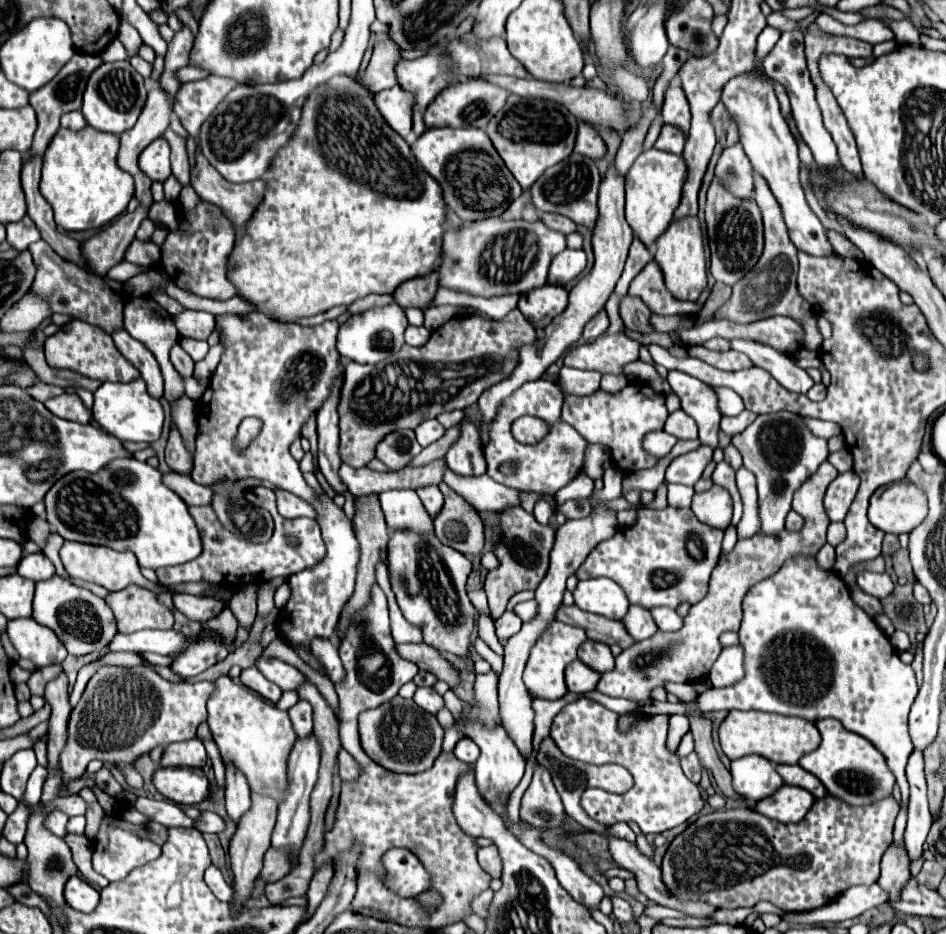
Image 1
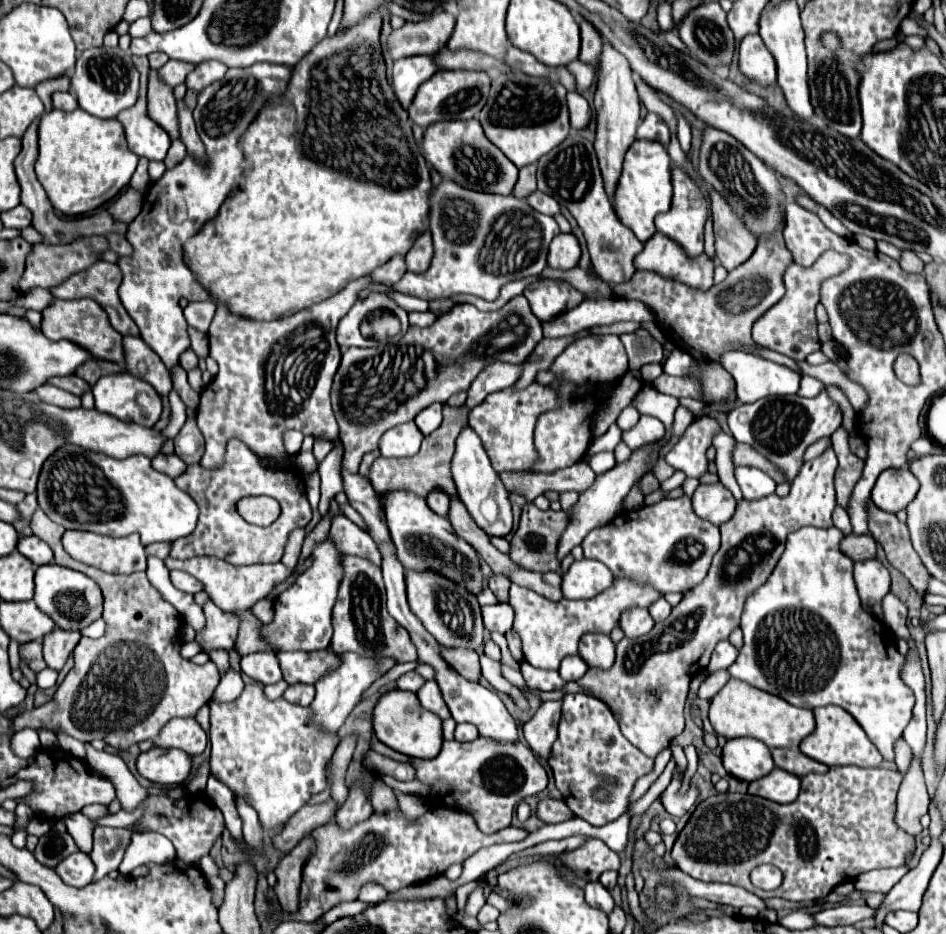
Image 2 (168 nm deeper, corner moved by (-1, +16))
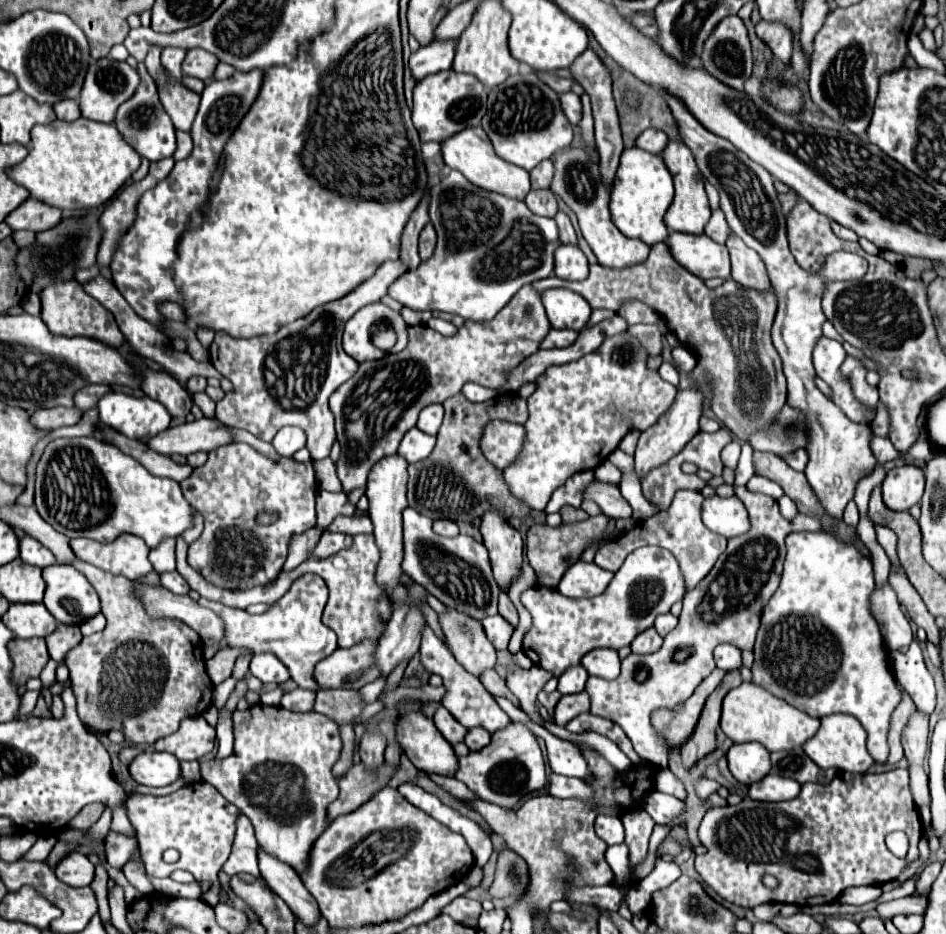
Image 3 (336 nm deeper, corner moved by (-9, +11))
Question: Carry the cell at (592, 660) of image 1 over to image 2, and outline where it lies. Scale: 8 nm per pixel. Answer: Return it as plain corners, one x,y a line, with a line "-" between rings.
584,634
580,640
580,658
590,668
610,668
614,664
614,642
606,634

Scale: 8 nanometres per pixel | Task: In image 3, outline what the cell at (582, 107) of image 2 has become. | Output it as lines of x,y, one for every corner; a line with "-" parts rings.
570,91
570,93
560,95
560,101
562,101
562,109
564,109
568,121
570,121
574,127
578,127
580,121
582,121
582,101
580,101
580,97

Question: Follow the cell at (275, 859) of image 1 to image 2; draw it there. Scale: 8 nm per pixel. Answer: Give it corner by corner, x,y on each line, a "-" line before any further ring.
328,798
328,802
324,802
324,804
304,806
302,810
298,810
288,820
288,824
284,826
284,830
274,838
274,846
278,850
282,850
282,852
290,852
306,834
310,834
318,826
330,822
334,818
336,806
338,804
332,798

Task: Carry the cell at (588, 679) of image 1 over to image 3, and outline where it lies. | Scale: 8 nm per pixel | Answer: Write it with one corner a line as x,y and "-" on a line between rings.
572,665
570,669
566,669
560,679
558,679
558,691
562,695
570,695
570,693
580,693
584,691
588,679
588,671
582,665

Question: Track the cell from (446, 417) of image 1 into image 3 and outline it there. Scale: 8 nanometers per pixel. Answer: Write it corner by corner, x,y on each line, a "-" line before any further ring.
468,383
468,385
464,385
462,395
464,395
468,401
472,401
472,403
480,403
480,401
488,401
488,399
496,397
498,393
496,393
494,389
484,389
484,387
476,385
476,383

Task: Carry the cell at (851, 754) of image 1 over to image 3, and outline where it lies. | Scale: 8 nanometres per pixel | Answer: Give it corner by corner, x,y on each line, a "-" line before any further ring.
828,715
822,717
822,725
818,733
804,743
804,753
820,765
820,769
840,769
840,771
850,771
850,773
868,773
868,769
876,763
874,757
868,753
866,747
866,731
860,725
860,721
852,715

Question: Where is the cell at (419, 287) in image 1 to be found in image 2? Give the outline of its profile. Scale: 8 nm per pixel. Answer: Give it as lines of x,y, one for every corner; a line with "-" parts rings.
422,232
416,240
414,246
410,248
410,252
406,254
406,266
410,272
426,272
426,268
430,266
430,260
434,256
434,248
432,248
432,236
430,232

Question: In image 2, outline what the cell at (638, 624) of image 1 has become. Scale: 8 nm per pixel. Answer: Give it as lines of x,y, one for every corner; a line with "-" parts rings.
632,608
622,614
620,628
628,638
640,638
654,628
654,620
646,608

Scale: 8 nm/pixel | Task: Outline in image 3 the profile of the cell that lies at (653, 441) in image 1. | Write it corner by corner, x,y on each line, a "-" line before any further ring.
620,333
616,337
608,337
594,353
588,353
578,361
548,367
548,371
536,381
536,391
528,397
530,417
524,423
528,433
524,453
520,453
520,461
516,461
516,465
510,465
504,471
504,481
516,499
530,509
542,511
554,489
564,485
564,481
574,473
594,469
606,461
630,429
646,431
656,425
656,421
672,407
678,389
662,381
658,371
648,371
646,359
648,355
636,339
630,333

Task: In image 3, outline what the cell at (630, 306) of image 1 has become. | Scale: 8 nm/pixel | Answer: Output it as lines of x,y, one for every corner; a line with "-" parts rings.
568,147
556,153
554,155
554,179
552,179
550,191
558,195
576,213
580,231
602,267
626,269
630,265
640,265
648,259
650,247
646,243
640,243
638,239
624,237
618,231
618,227
612,223
612,217
610,217
612,189
608,189
608,185
602,179
600,161
596,153
592,153
586,147

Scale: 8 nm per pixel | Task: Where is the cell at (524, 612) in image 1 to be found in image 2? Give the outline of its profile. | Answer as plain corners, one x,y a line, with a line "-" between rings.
616,580
612,588
600,592
600,596
588,600
558,600
552,602
528,588
518,584
510,586
510,606
514,608
514,630
522,640
524,660
534,668
542,670
558,670
564,656
572,656
578,652
578,642
588,632
610,634
618,624
620,616
628,608
648,608
652,602
662,598
656,588
650,584
636,584
636,580

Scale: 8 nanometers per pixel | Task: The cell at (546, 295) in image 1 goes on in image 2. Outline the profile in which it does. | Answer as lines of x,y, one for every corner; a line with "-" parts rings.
550,278
530,284
524,290
524,296
528,298
536,318
542,322
554,320
560,312
572,310
584,300
584,294
580,294
570,282

